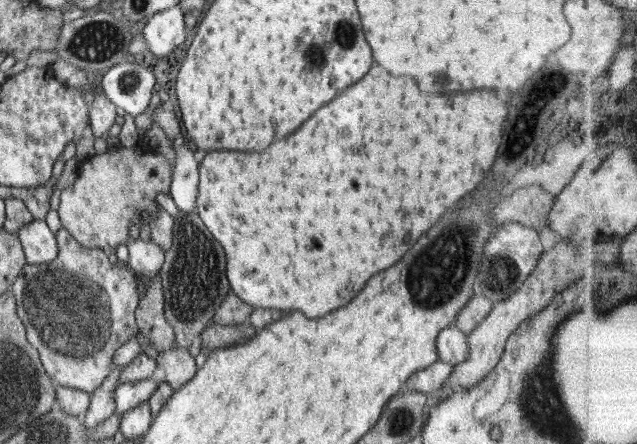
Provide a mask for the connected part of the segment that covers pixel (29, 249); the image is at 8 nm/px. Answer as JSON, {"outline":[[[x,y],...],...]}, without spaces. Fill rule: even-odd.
{"outline":[[[34,219],[18,230],[18,237],[29,265],[47,264],[57,256],[55,234],[45,220]]]}

